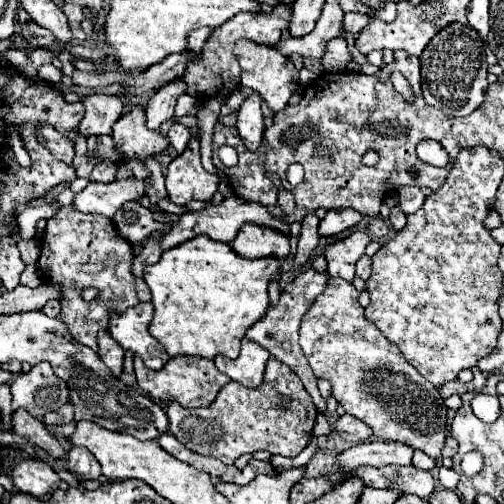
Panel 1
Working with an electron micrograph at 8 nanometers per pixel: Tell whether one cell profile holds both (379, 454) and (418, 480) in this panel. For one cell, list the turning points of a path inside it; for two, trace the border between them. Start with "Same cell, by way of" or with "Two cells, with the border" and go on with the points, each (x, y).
Two cells, with the border (353, 475), (359, 467), (369, 466), (374, 468), (381, 468), (389, 465), (407, 466), (412, 464)

